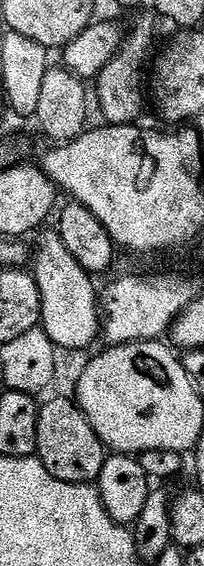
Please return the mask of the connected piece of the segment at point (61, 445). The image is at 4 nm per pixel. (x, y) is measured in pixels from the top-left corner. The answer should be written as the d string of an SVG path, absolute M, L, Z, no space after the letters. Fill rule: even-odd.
M48 399L40 403L36 455L42 465L46 465L46 473L50 473L50 477L58 477L58 481L95 484L102 473L106 448L88 424L80 404L68 399Z

